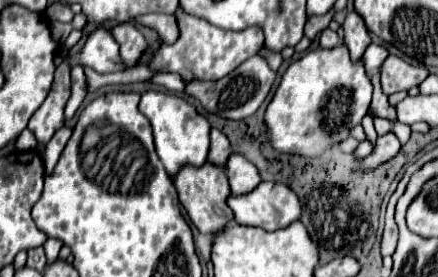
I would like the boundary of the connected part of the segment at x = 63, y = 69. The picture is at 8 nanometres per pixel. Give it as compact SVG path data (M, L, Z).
M65 59L55 71L55 81L47 99L29 121L29 129L35 133L37 141L47 143L53 137L53 133L63 127L65 105L69 101L69 87L71 87L71 61Z

